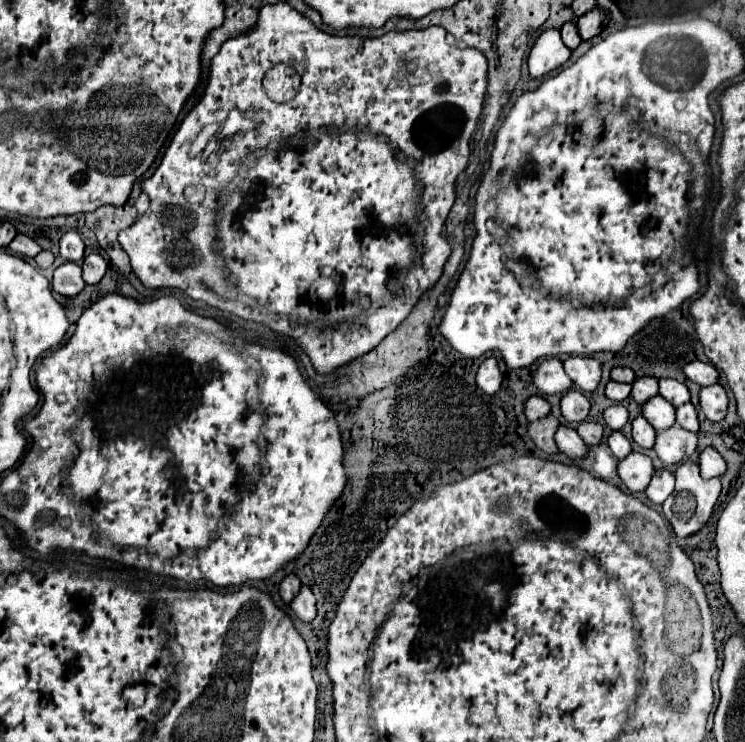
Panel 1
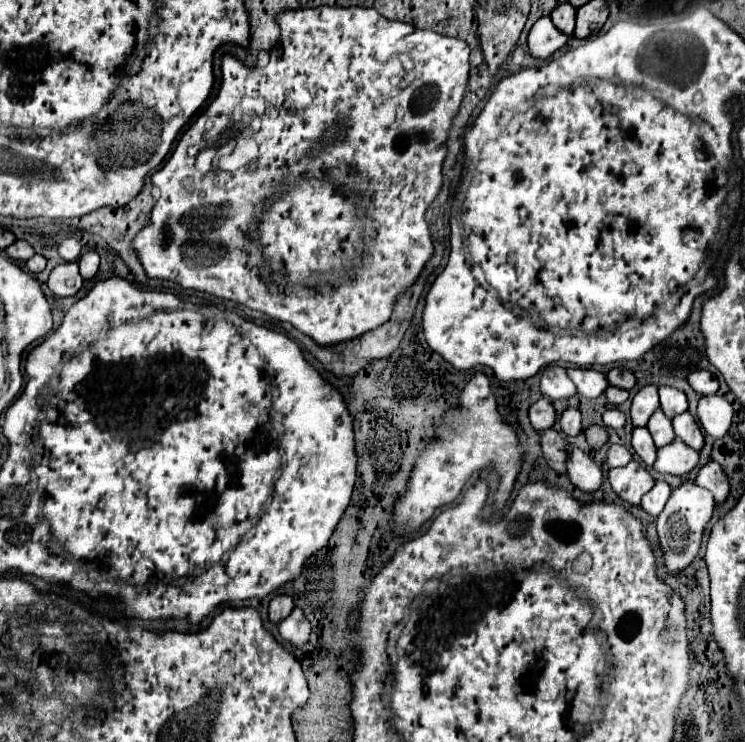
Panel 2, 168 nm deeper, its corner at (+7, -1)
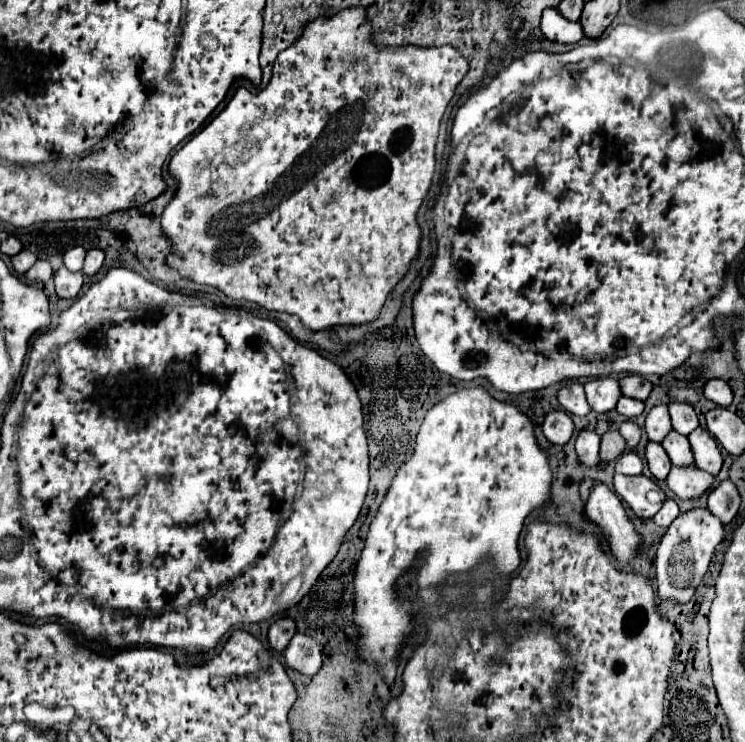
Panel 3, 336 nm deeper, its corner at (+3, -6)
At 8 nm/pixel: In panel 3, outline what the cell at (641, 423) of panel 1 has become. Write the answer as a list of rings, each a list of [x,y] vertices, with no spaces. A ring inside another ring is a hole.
[[[650,442],[646,446],[646,460],[648,460],[648,468],[650,468],[654,478],[658,478],[658,480],[666,480],[668,478],[668,472],[672,468],[672,464],[670,464],[670,458],[664,452],[662,444]]]

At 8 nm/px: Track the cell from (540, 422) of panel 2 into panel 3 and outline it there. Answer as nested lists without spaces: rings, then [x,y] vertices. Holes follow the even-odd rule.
[[[550,412],[542,424],[544,436],[552,444],[566,444],[574,434],[574,422],[566,412]]]

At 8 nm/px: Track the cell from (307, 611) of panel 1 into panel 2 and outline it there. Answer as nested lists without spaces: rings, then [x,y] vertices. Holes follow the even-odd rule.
[[[294,607],[292,613],[280,621],[278,629],[280,629],[280,635],[286,641],[290,641],[292,645],[304,645],[310,635],[310,623],[304,617],[302,609],[298,609],[298,607]]]

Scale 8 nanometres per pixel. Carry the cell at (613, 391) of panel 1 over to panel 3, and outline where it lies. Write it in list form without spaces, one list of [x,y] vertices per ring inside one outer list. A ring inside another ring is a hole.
[[[622,396],[618,400],[618,406],[616,410],[626,416],[626,418],[634,418],[634,416],[640,416],[644,412],[644,402],[642,400],[634,400],[634,398],[628,398],[628,396]]]

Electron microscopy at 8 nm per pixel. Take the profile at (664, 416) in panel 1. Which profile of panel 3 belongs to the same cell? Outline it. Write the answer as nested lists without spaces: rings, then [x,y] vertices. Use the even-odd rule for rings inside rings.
[[[672,430],[664,442],[662,442],[666,454],[670,456],[672,464],[674,466],[680,466],[680,468],[686,468],[686,466],[694,466],[694,454],[692,454],[692,448],[690,448],[690,442],[686,436],[678,434],[676,430]]]

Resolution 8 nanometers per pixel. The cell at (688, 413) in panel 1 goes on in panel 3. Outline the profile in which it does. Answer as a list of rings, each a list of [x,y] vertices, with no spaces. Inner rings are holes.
[[[696,428],[688,436],[688,440],[690,440],[692,452],[694,452],[694,458],[696,458],[696,466],[700,470],[706,470],[712,476],[718,476],[724,460],[722,460],[722,454],[718,450],[716,440],[702,428]]]

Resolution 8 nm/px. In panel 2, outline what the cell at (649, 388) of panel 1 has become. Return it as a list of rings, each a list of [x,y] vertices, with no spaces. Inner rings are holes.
[[[646,385],[642,387],[634,399],[632,399],[632,407],[630,407],[630,417],[632,417],[632,423],[636,427],[644,427],[650,419],[650,415],[660,407],[660,401],[658,401],[658,387],[656,385]]]

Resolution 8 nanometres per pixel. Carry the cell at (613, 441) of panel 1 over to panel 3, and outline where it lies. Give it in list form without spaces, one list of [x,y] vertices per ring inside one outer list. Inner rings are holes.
[[[626,452],[616,460],[616,472],[626,476],[640,476],[642,474],[642,460],[636,452]]]

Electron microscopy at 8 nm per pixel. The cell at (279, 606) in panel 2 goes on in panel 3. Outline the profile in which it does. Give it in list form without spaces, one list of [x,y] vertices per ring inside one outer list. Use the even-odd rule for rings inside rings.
[[[282,618],[282,620],[276,620],[272,626],[270,626],[270,632],[268,632],[268,642],[270,642],[270,648],[276,650],[276,652],[284,652],[286,646],[290,644],[290,638],[296,634],[296,626],[290,618]]]

